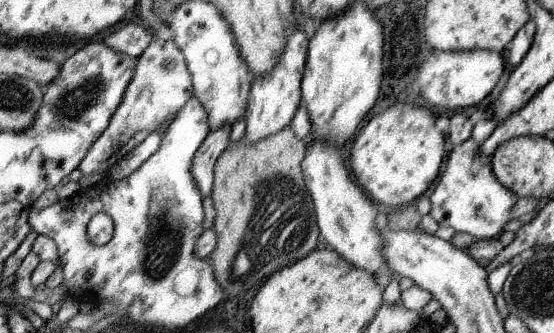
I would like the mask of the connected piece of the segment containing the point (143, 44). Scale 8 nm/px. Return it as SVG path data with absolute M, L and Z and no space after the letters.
M130 23L108 31L99 40L118 54L126 53L129 57L139 59L154 38L153 32L144 29L140 23Z

